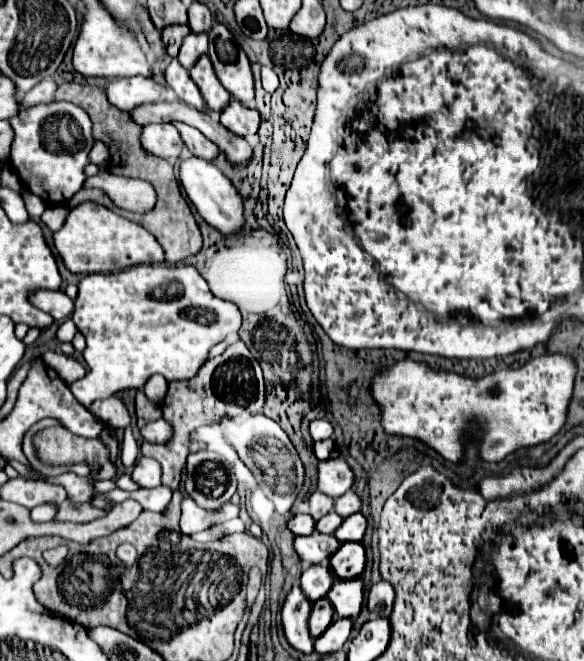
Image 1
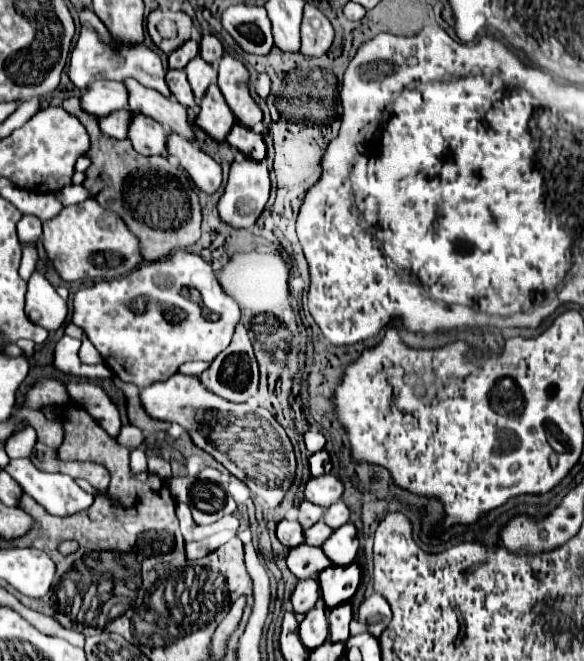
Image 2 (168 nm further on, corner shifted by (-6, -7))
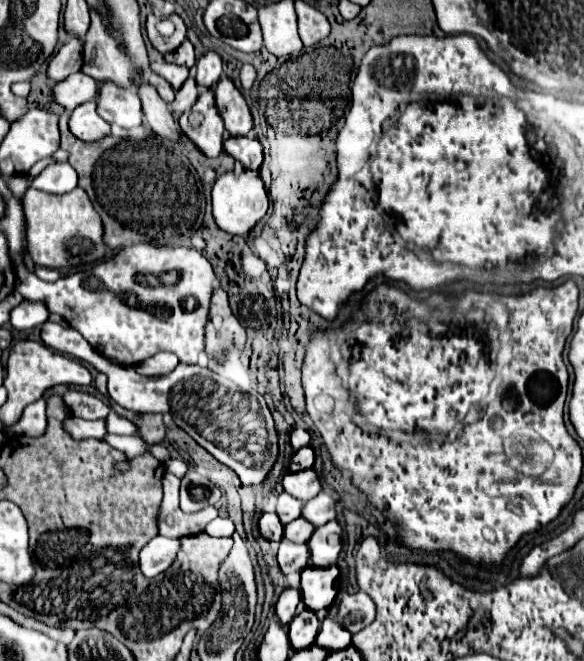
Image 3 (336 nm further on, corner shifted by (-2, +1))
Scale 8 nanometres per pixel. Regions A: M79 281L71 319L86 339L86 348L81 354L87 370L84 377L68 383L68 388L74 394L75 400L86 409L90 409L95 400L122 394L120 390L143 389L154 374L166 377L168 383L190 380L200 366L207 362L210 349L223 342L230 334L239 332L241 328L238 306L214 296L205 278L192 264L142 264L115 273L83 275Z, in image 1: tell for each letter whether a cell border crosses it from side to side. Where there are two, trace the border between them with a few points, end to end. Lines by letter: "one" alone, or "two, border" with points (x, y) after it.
A: one

